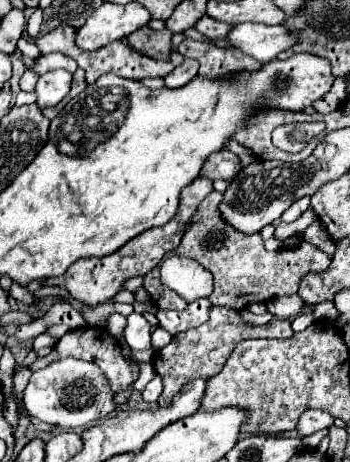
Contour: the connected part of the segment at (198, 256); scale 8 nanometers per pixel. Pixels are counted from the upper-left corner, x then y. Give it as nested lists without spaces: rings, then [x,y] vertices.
[[[211,192],[195,212],[193,226],[185,232],[175,254],[199,262],[215,278],[215,288],[211,294],[213,306],[225,306],[233,310],[243,310],[253,302],[267,302],[275,296],[297,294],[297,286],[303,274],[321,272],[329,268],[331,258],[319,250],[315,244],[303,240],[295,248],[267,252],[263,246],[261,232],[241,234],[225,218],[221,218],[219,204],[223,192]]]

